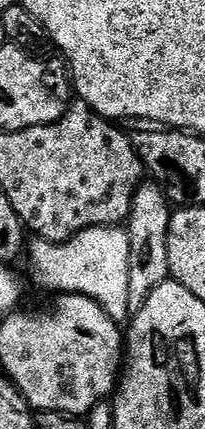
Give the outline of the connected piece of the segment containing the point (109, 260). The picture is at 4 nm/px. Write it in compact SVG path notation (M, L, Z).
M114 226L112 228L88 228L79 234L75 234L70 240L66 240L63 244L52 244L47 240L34 239L27 248L27 260L33 263L33 272L37 275L37 280L45 288L54 288L57 294L72 294L74 296L86 296L95 302L99 302L99 306L103 306L103 310L107 310L107 314L111 314L111 318L116 324L124 325L130 319L131 313L129 303L127 302L127 258L129 257L129 234L124 227Z

